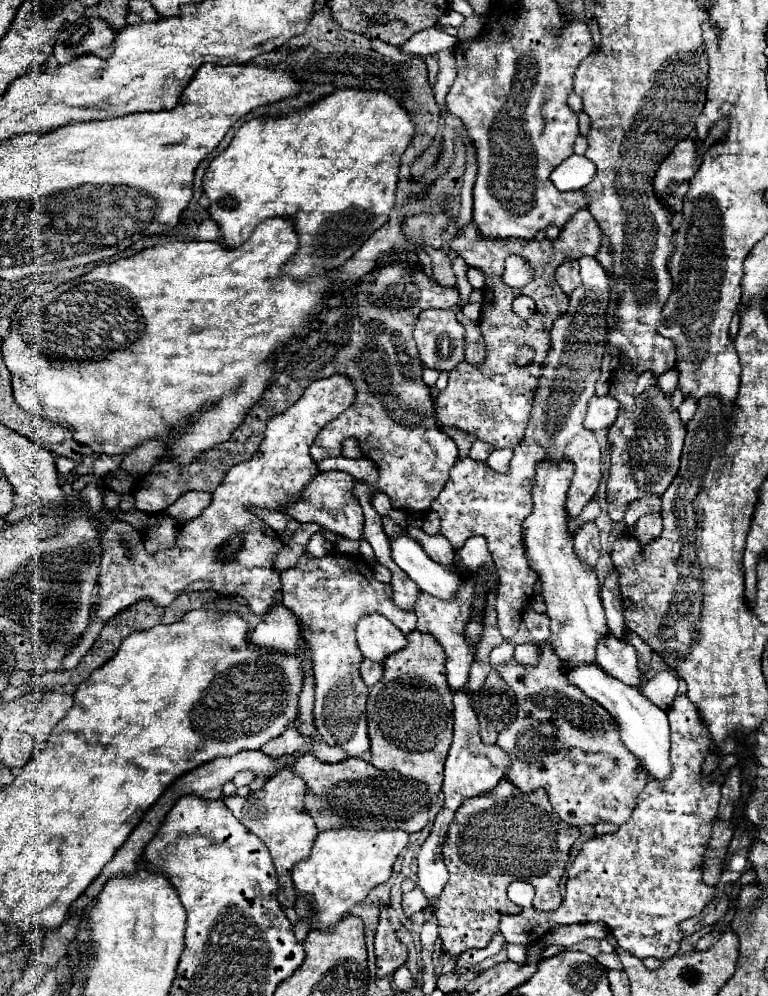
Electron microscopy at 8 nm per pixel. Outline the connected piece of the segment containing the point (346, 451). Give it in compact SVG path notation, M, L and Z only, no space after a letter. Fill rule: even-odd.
M348 438L342 444L342 456L346 458L356 459L361 456L361 450L357 440Z

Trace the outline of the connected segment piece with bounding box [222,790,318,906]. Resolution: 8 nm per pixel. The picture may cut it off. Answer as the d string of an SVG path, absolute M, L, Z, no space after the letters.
M252 792L252 798L258 798L258 800L248 800L246 802L246 796L224 796L222 802L232 810L232 814L252 832L256 834L270 850L272 854L272 860L274 860L274 866L276 866L276 872L278 872L278 878L280 878L280 888L278 888L278 902L284 906L286 904L292 904L294 900L288 900L288 878L290 878L290 870L296 862L304 860L310 856L310 850L312 850L312 840L316 838L316 824L312 820L312 816L296 806L296 804L290 804L290 800L276 800L276 798L266 798L262 800L262 792Z

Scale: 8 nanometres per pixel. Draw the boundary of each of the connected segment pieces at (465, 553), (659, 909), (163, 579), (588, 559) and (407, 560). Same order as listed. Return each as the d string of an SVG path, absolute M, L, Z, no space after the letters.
M482 536L468 538L464 548L456 552L454 564L458 570L465 573L474 573L482 566L492 574L496 570L490 552L486 548L486 540Z
M676 696L674 704L668 710L670 720L670 762L672 772L668 780L660 782L648 774L648 782L644 790L638 794L632 816L614 832L604 836L594 836L584 842L576 860L570 866L570 878L566 886L564 900L554 912L538 912L524 910L516 916L502 916L500 932L510 944L532 944L548 934L556 926L570 926L582 922L604 922L608 930L616 936L620 948L632 952L638 958L670 958L678 952L678 944L682 940L682 932L678 924L688 920L704 910L706 904L714 898L714 888L702 882L702 860L708 848L708 840L712 834L712 822L716 818L718 802L720 802L720 784L726 774L718 774L716 780L702 774L704 756L710 750L710 732L700 718L698 708L686 698Z
M336 374L312 382L296 404L268 420L258 452L250 460L228 470L224 482L214 492L212 504L204 508L200 516L178 526L174 548L150 556L144 548L142 532L124 520L112 520L102 534L104 554L98 578L100 604L96 616L106 622L140 600L166 608L178 594L196 590L214 590L222 596L240 594L248 600L254 614L266 614L280 590L280 574L272 568L272 560L284 544L280 536L246 506L280 510L284 504L296 500L300 488L316 476L316 462L308 452L316 434L324 424L340 416L354 398L356 390L344 376Z
M588 522L578 530L574 538L574 550L580 562L584 562L588 568L596 568L600 558L600 536L594 522Z
M406 530L396 536L390 536L390 552L394 562L418 584L422 592L428 592L436 598L450 598L460 586L460 576L450 568L428 558L424 548L412 540Z

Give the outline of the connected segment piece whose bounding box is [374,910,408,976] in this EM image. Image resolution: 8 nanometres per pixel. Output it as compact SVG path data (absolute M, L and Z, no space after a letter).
M386 910L380 912L380 922L376 928L376 968L378 976L388 976L396 968L404 966L408 950L406 946L398 940L396 930L392 928Z

